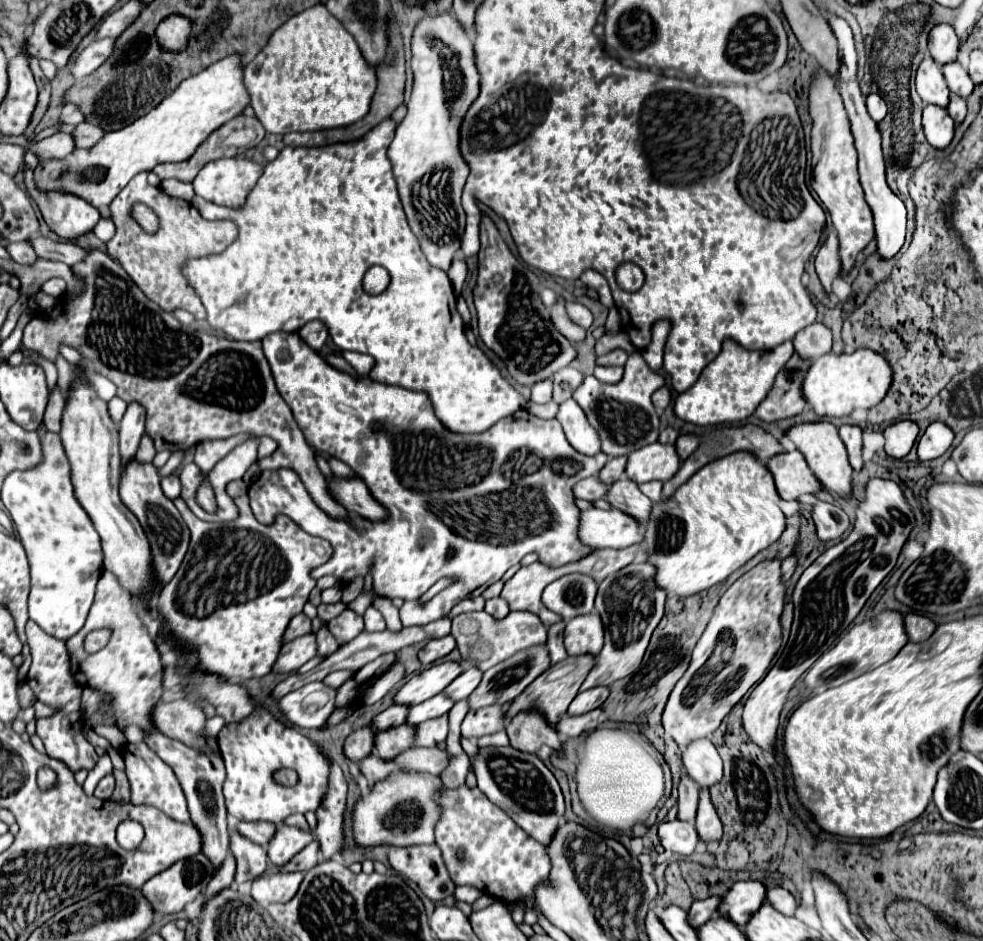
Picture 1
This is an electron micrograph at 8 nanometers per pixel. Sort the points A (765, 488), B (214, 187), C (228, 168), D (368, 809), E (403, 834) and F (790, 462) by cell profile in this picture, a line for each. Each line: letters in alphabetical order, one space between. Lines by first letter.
A
B C
D E
F

